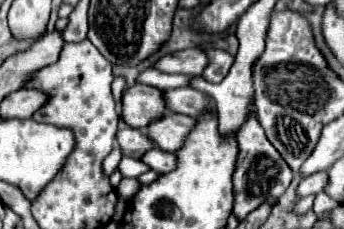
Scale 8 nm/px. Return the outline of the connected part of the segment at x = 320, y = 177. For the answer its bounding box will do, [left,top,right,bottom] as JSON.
[298,171,328,197]

